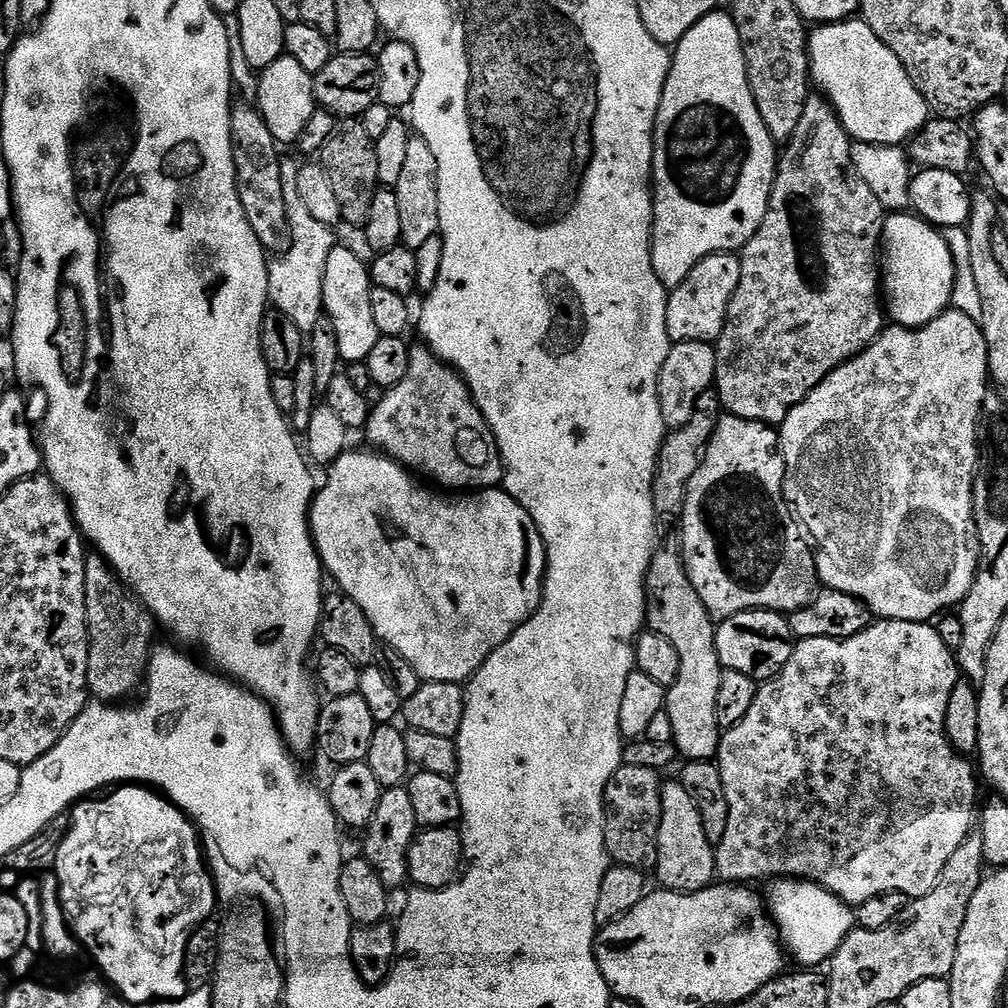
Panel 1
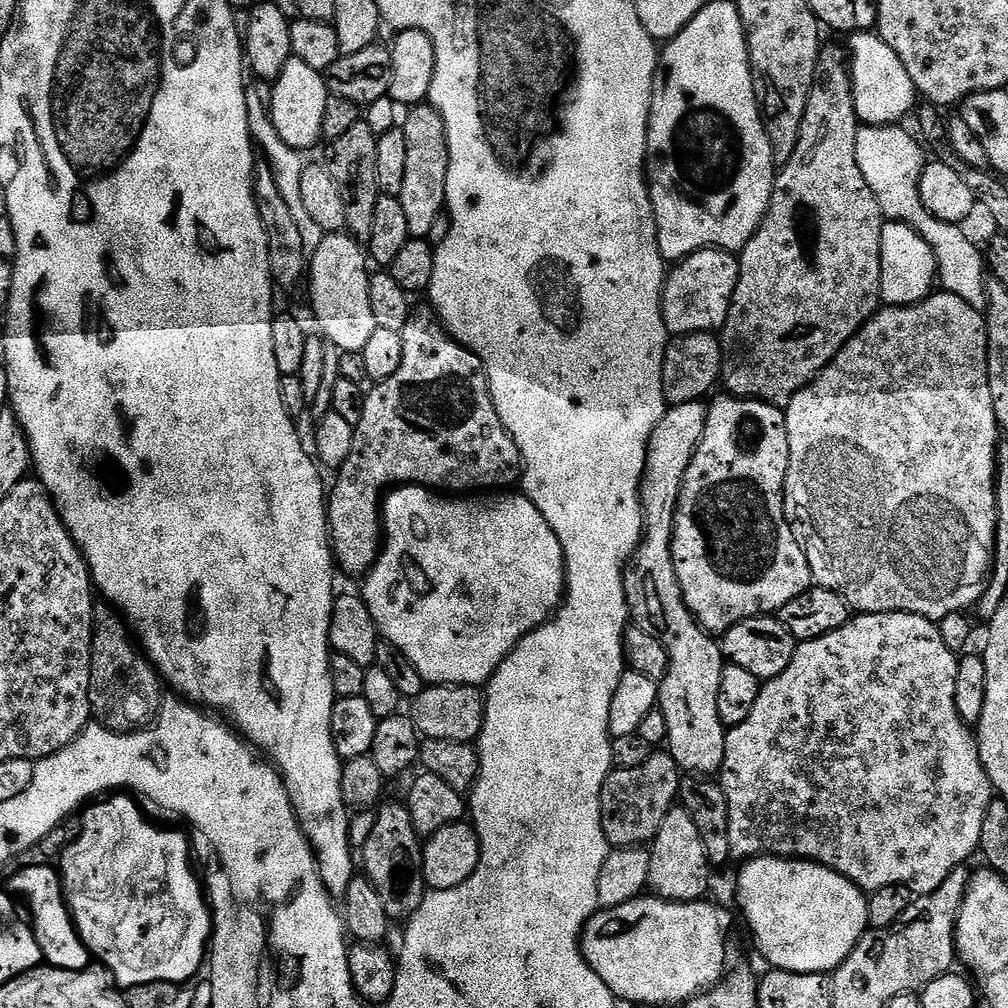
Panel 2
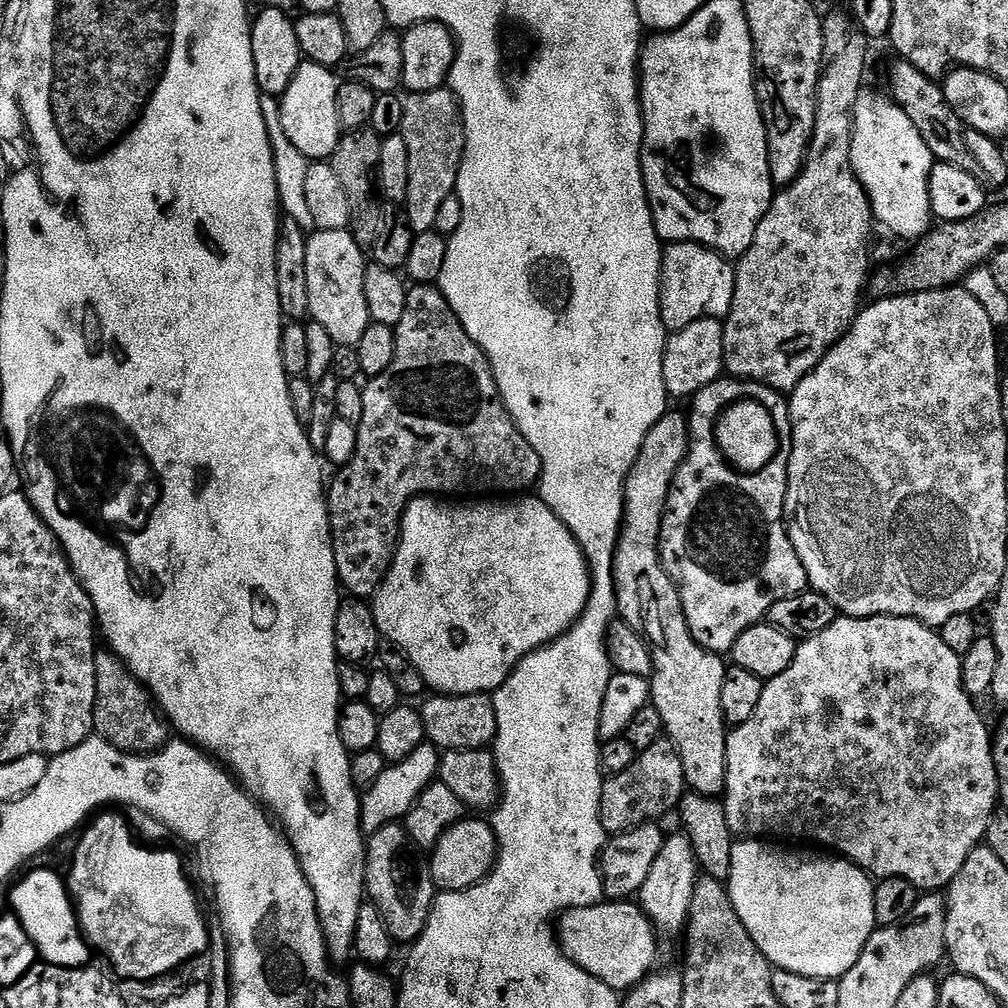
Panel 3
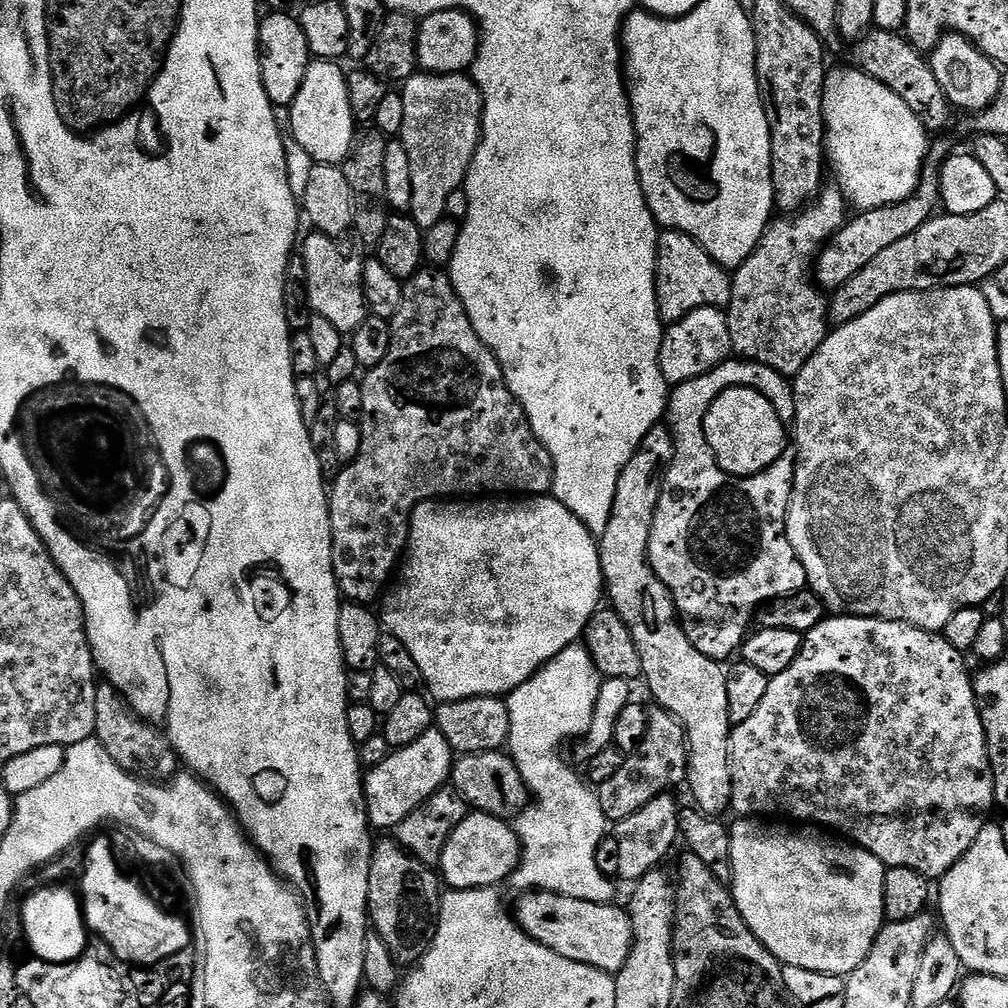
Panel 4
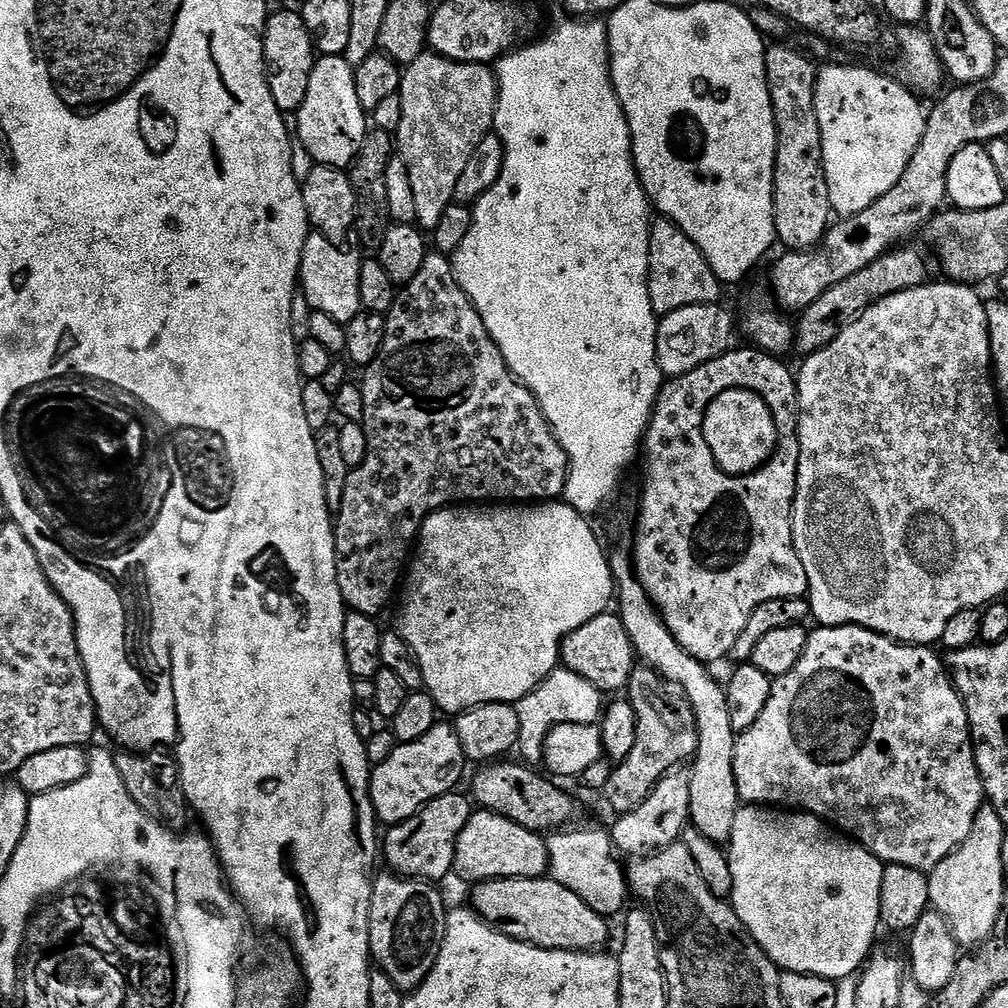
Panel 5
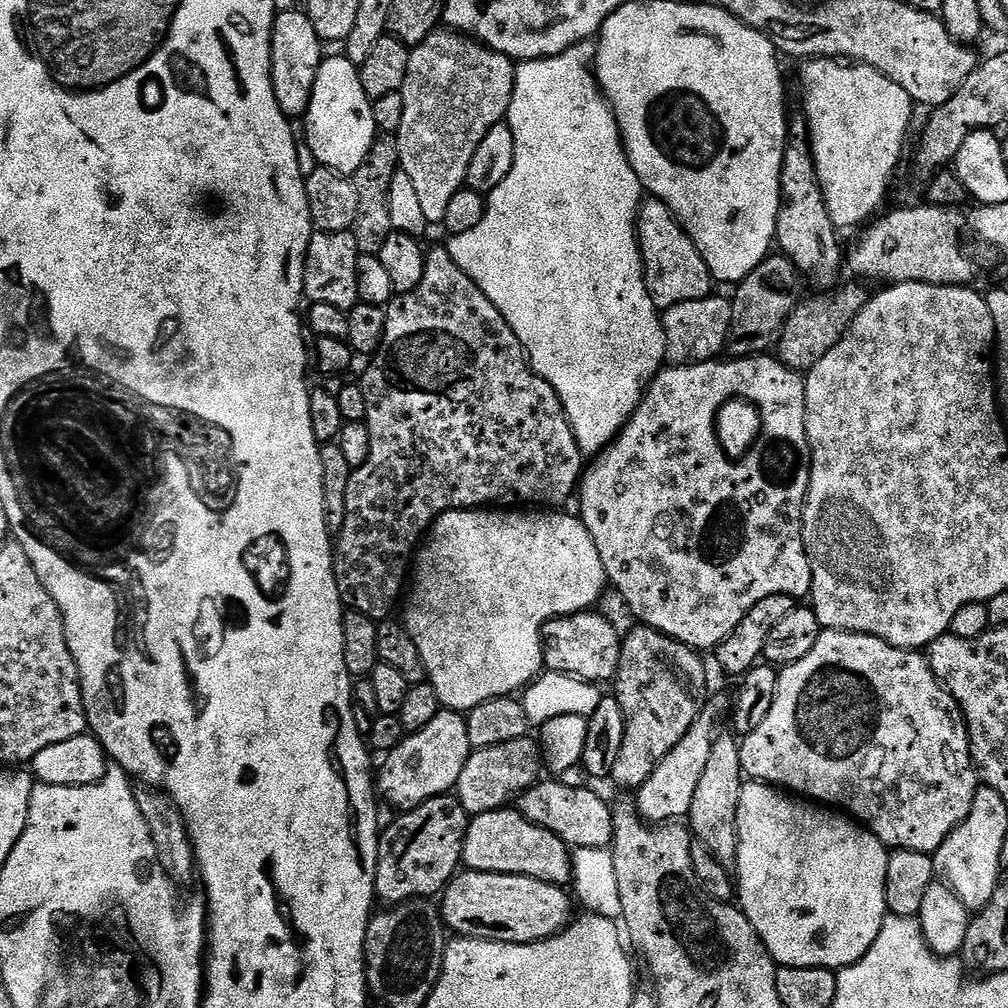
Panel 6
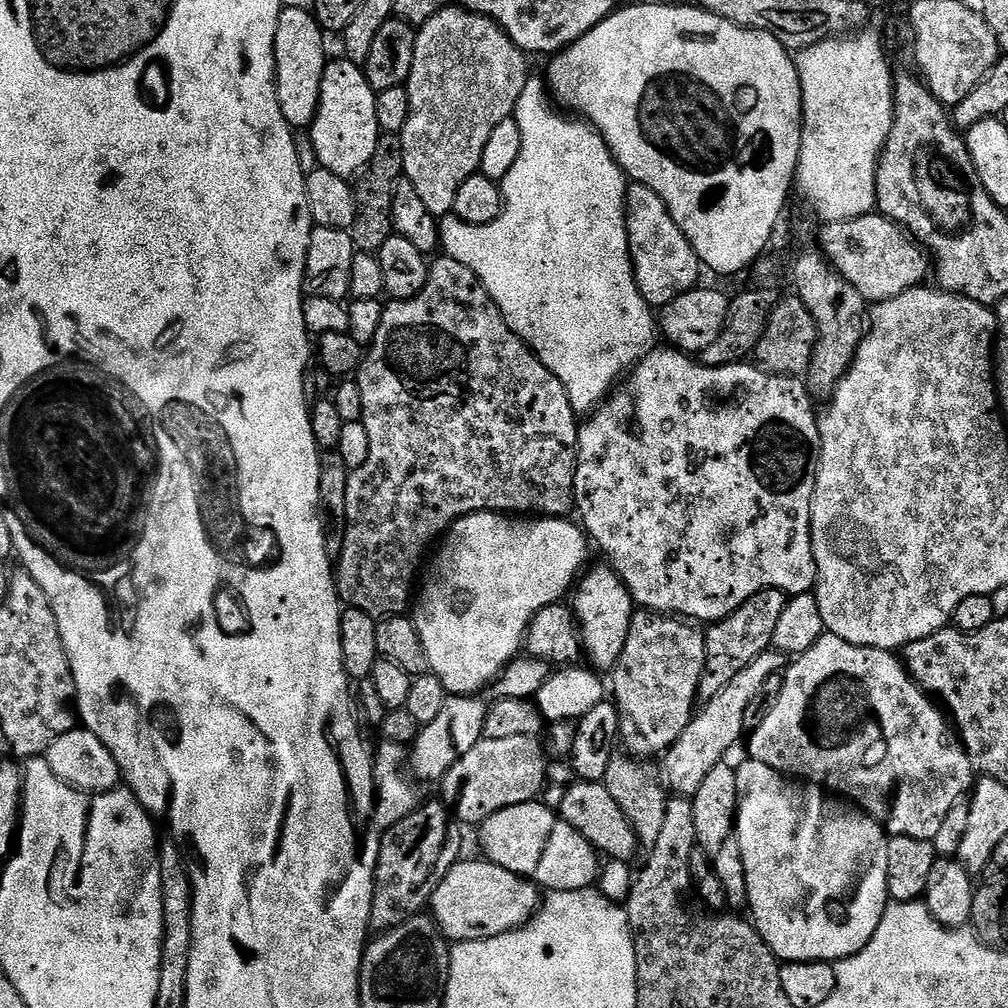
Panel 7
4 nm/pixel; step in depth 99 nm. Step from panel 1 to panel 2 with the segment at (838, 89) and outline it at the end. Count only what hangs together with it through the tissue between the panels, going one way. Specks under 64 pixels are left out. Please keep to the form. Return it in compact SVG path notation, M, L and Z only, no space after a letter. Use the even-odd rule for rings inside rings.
M857 32L846 44L850 53L850 71L852 73L852 93L856 118L864 126L896 126L912 107L917 107L918 93L910 74L906 74L906 66L902 66L902 58L886 46L879 34Z

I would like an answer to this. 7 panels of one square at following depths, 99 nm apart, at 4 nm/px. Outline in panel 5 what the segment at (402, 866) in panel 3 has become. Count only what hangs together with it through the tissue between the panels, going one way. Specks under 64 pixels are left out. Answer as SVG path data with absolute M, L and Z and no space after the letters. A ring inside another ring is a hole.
M377 875L372 881L372 897L370 898L370 914L368 915L368 933L370 934L371 963L379 971L386 974L402 993L410 993L434 970L434 962L440 953L444 941L444 928L448 924L449 909L444 908L444 900L435 883L427 880L411 880L409 876Z

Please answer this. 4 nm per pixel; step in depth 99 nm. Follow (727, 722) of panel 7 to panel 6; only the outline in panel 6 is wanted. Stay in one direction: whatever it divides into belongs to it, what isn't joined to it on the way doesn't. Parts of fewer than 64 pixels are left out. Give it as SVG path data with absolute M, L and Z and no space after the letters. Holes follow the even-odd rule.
M710 700L701 707L694 726L686 730L686 738L682 738L682 742L678 742L678 746L674 746L674 750L670 750L670 754L666 754L662 762L658 762L654 774L650 774L650 778L646 778L646 782L635 793L636 809L649 824L676 822L688 815L690 802L694 802L694 794L698 791L698 781L702 779L702 774L706 770L706 761L710 759L712 741L718 735L716 719L723 712L725 715L730 708L729 701Z

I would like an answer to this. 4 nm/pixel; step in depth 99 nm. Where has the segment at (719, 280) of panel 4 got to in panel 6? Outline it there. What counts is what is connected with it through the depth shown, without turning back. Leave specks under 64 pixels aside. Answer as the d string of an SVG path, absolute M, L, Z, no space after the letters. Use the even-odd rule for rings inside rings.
M648 198L641 203L640 213L636 216L636 237L644 263L646 290L657 310L713 295L714 281L702 254L684 233L683 226L676 221L666 202Z

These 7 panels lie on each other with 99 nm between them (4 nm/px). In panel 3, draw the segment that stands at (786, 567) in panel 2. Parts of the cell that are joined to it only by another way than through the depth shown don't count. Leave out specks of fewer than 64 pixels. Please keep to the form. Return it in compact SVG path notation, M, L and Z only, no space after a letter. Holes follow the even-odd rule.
M735 378L716 380L710 386L703 388L696 396L691 397L690 404L692 404L692 409L687 409L686 412L688 453L674 478L666 502L660 531L660 561L664 563L666 574L676 583L676 588L680 591L680 601L692 631L692 637L708 652L728 654L731 653L734 642L738 642L738 638L745 630L761 623L767 617L770 606L774 606L774 602L782 602L782 598L809 591L810 588L806 570L788 537L784 515L784 499L788 489L788 459L792 453L790 404L781 393L774 391L770 386L759 384L757 380L737 380Z

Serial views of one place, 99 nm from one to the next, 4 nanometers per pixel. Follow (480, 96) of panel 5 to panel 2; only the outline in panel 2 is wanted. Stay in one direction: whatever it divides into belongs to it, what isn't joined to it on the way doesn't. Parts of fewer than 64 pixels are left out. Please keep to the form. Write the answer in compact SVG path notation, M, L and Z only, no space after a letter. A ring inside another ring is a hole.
M416 106L412 112L403 117L402 127L406 134L406 178L402 178L402 192L399 194L402 211L406 214L406 222L410 225L410 237L422 240L428 237L434 222L445 211L446 174L448 173L448 139L439 112L431 106Z

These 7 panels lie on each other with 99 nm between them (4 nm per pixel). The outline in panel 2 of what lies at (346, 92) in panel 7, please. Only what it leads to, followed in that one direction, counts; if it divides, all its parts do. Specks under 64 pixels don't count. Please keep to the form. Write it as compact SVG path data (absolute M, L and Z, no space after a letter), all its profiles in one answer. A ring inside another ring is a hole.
M295 58L288 60L282 74L271 85L274 129L283 142L297 150L312 148L321 143L326 118L326 102L330 95L328 81L318 70L310 70L306 62Z

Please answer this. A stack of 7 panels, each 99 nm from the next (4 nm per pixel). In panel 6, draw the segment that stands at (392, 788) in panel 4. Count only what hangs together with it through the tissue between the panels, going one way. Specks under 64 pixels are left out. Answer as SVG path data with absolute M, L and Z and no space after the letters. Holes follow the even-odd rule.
M442 710L429 722L421 732L405 735L404 741L392 752L383 757L384 765L378 768L378 792L383 803L400 812L409 812L418 807L424 800L435 796L451 793L457 787L459 775L469 756L473 753L470 738L466 735L466 719L461 713L451 710Z

